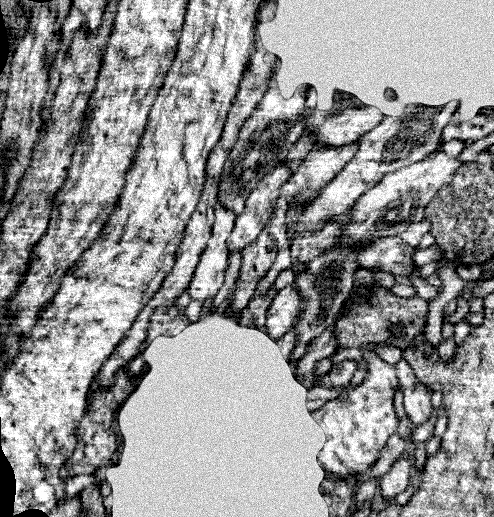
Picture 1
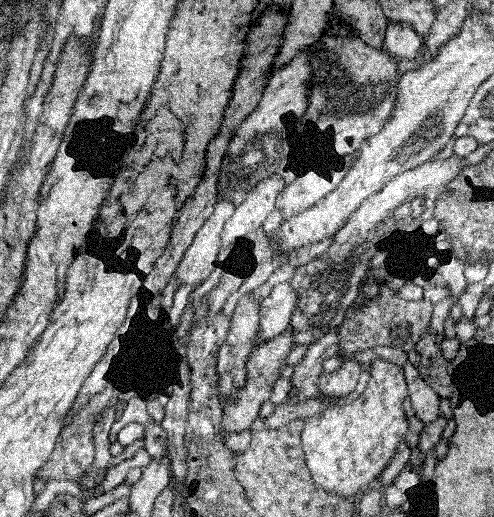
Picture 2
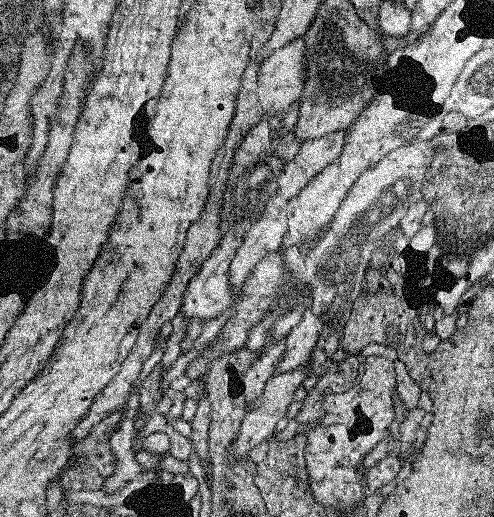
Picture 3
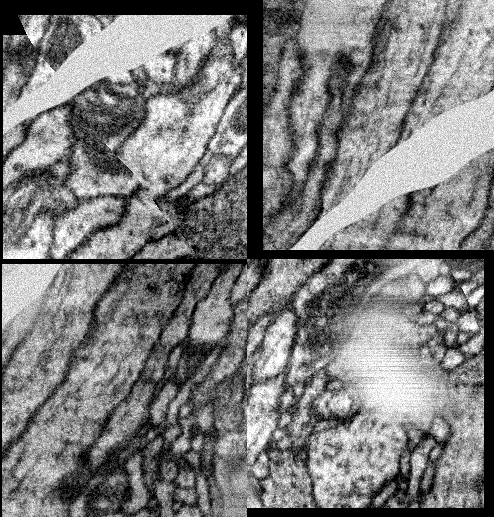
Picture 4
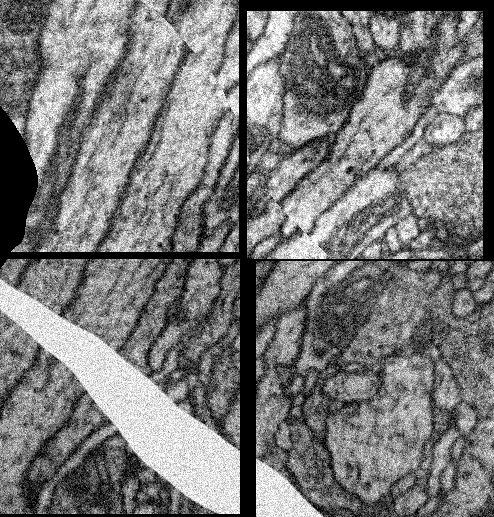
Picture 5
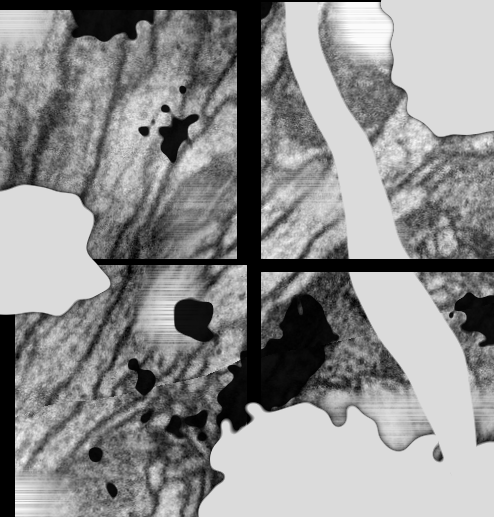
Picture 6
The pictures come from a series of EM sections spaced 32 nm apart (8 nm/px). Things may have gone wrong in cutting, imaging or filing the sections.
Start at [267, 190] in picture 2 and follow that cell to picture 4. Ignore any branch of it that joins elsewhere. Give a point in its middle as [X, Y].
[31, 251]

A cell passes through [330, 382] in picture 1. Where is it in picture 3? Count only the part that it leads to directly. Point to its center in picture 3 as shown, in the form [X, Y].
[345, 373]

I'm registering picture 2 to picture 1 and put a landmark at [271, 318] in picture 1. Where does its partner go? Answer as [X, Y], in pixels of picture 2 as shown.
[269, 310]

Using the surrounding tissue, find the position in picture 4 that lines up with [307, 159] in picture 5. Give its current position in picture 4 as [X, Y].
[93, 215]

